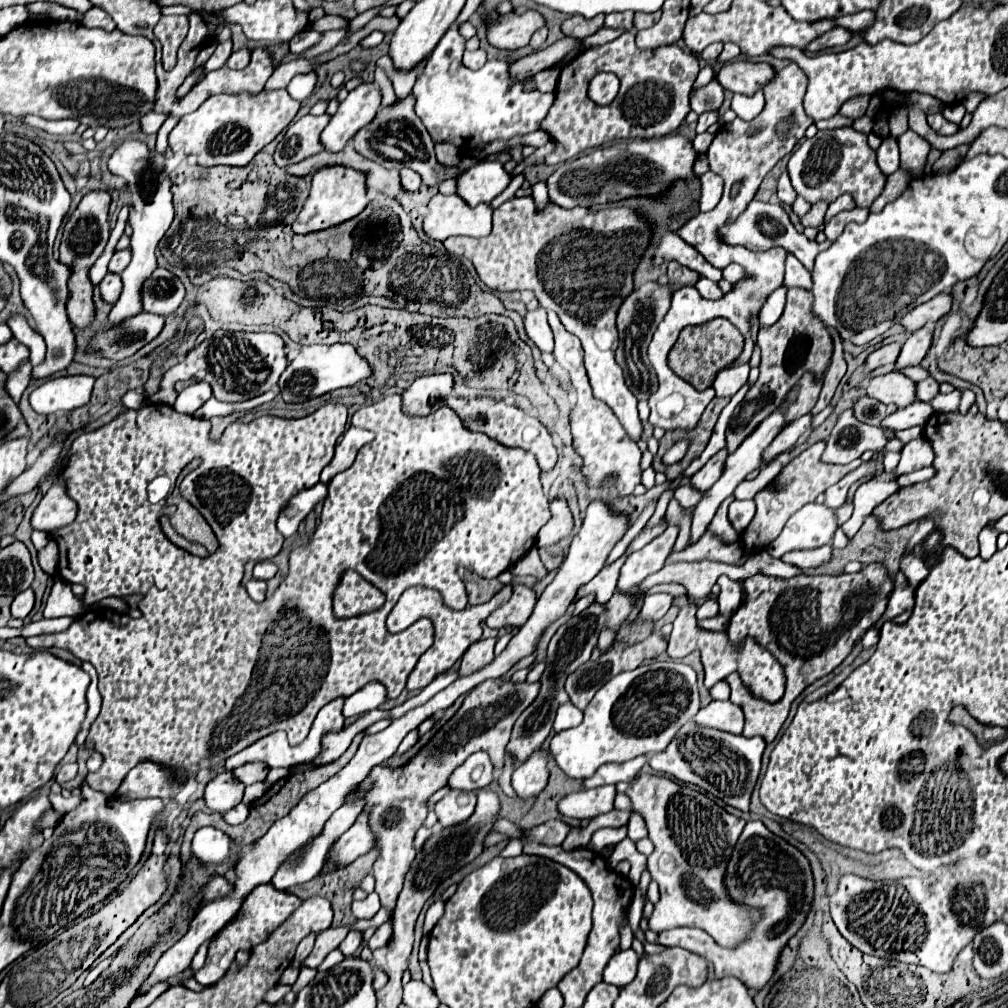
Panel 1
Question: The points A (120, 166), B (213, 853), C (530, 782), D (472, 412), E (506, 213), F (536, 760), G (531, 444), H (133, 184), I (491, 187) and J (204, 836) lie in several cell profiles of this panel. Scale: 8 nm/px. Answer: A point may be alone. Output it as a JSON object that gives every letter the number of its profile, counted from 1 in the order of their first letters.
{"A":1,"B":2,"C":3,"D":4,"E":5,"F":3,"G":4,"H":1,"I":6,"J":2}

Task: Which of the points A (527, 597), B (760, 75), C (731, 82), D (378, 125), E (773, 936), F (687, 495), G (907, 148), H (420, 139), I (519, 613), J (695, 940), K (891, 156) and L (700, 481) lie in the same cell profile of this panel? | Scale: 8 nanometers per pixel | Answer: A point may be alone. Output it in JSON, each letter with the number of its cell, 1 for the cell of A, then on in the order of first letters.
{"A":1,"B":2,"C":2,"D":3,"E":4,"F":5,"G":6,"H":3,"I":1,"J":4,"K":7,"L":8}

